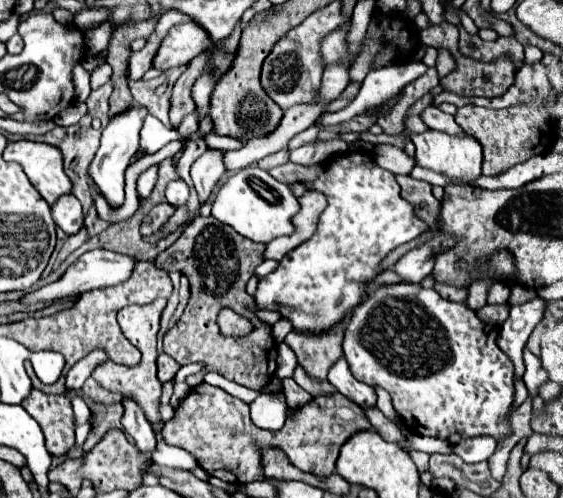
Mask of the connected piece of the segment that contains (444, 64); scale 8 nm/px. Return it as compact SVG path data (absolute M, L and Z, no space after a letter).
M439 50L439 56L437 56L437 74L439 74L439 80L441 78L445 78L447 74L451 74L453 70L455 70L455 60L453 60L453 56L447 52L447 50Z

